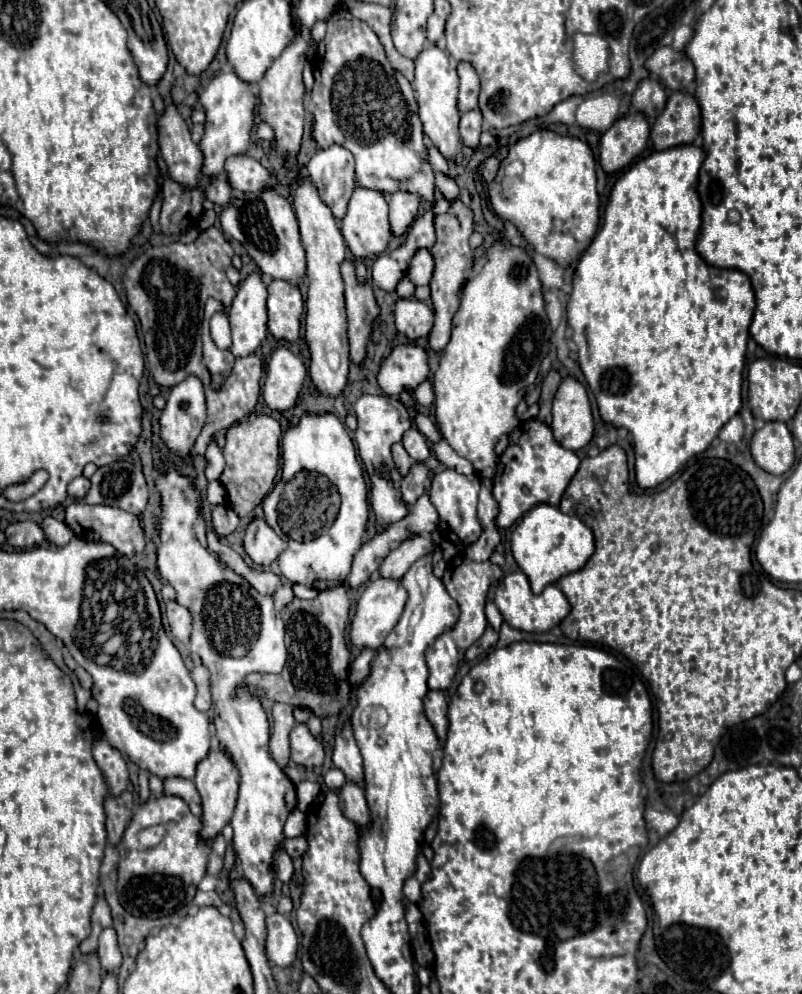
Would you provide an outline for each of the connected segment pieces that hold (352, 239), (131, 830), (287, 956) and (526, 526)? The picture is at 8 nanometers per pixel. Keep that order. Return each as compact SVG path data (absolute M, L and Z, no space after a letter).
M358 186L354 190L352 198L350 198L348 212L342 218L340 230L344 234L344 240L348 242L348 248L350 248L354 258L368 260L368 258L374 258L380 252L384 252L388 242L390 242L390 238L392 238L390 222L388 222L388 202L386 202L386 196L382 192L378 192L378 190L368 190L368 188L360 188Z
M178 796L144 802L128 824L120 844L116 892L122 908L140 918L168 916L192 902L196 886L206 874L210 848L200 838L202 822Z
M274 912L266 916L266 956L276 966L292 966L298 950L298 936L290 920Z
M538 504L512 530L510 548L516 564L528 576L532 592L540 594L544 586L554 584L560 576L576 572L586 564L594 552L594 534L580 518L568 516L550 504Z

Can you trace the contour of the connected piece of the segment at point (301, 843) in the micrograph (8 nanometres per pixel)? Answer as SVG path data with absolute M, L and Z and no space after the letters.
M284 838L280 844L282 844L282 848L284 848L292 858L302 856L302 854L308 850L308 844L306 844L306 840L304 840L304 838L292 838L292 840Z

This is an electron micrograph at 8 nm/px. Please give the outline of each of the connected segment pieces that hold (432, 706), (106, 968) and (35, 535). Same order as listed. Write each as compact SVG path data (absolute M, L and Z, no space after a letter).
M428 692L426 700L424 700L424 710L426 710L426 718L430 720L436 736L440 740L446 738L446 730L448 730L448 716L446 716L446 698L442 692Z
M104 928L100 932L100 942L98 942L98 956L102 962L102 972L112 972L116 974L120 964L122 964L122 954L118 948L116 940L116 930L114 928Z
M14 522L6 528L6 542L14 548L34 548L46 540L42 528L36 522Z

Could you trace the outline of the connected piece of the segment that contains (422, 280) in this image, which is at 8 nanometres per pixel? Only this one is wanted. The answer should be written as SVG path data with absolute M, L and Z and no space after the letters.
M420 250L408 270L408 278L418 286L418 284L428 284L434 272L434 258L428 250Z

